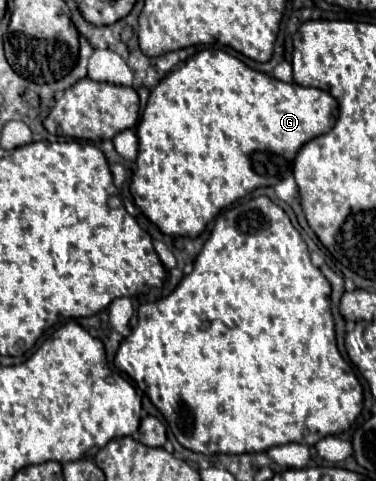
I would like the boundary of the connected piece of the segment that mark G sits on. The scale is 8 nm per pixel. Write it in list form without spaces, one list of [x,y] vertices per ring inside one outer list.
[[[206,48],[206,50],[200,50],[198,54],[194,54],[190,60],[186,60],[184,66],[172,70],[164,80],[160,80],[160,84],[150,92],[150,98],[148,98],[148,104],[146,104],[146,110],[142,114],[142,120],[136,128],[136,134],[138,134],[138,144],[140,144],[140,152],[138,152],[138,158],[136,158],[136,170],[134,170],[134,176],[132,176],[132,184],[130,184],[130,190],[132,190],[132,196],[134,196],[134,202],[136,206],[164,232],[164,234],[172,234],[172,236],[190,236],[190,238],[196,238],[204,232],[204,228],[208,226],[210,220],[214,220],[214,216],[222,210],[222,208],[228,208],[232,202],[240,200],[242,196],[246,196],[248,192],[252,192],[254,188],[260,188],[260,186],[276,186],[280,180],[292,176],[292,162],[294,162],[294,156],[296,152],[312,138],[320,136],[320,134],[326,134],[334,122],[338,118],[338,102],[324,90],[320,88],[304,88],[304,86],[298,86],[298,84],[288,84],[288,82],[282,82],[282,80],[276,80],[274,76],[270,74],[264,74],[264,72],[256,72],[252,68],[248,68],[242,60],[238,60],[236,56],[224,52],[224,50],[218,50],[218,48]]]

